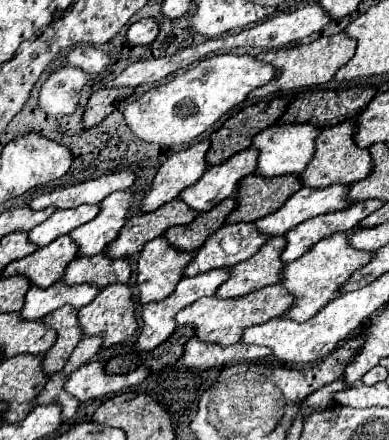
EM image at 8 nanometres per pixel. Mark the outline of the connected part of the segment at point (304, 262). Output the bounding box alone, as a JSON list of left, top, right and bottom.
[279,232,371,322]

